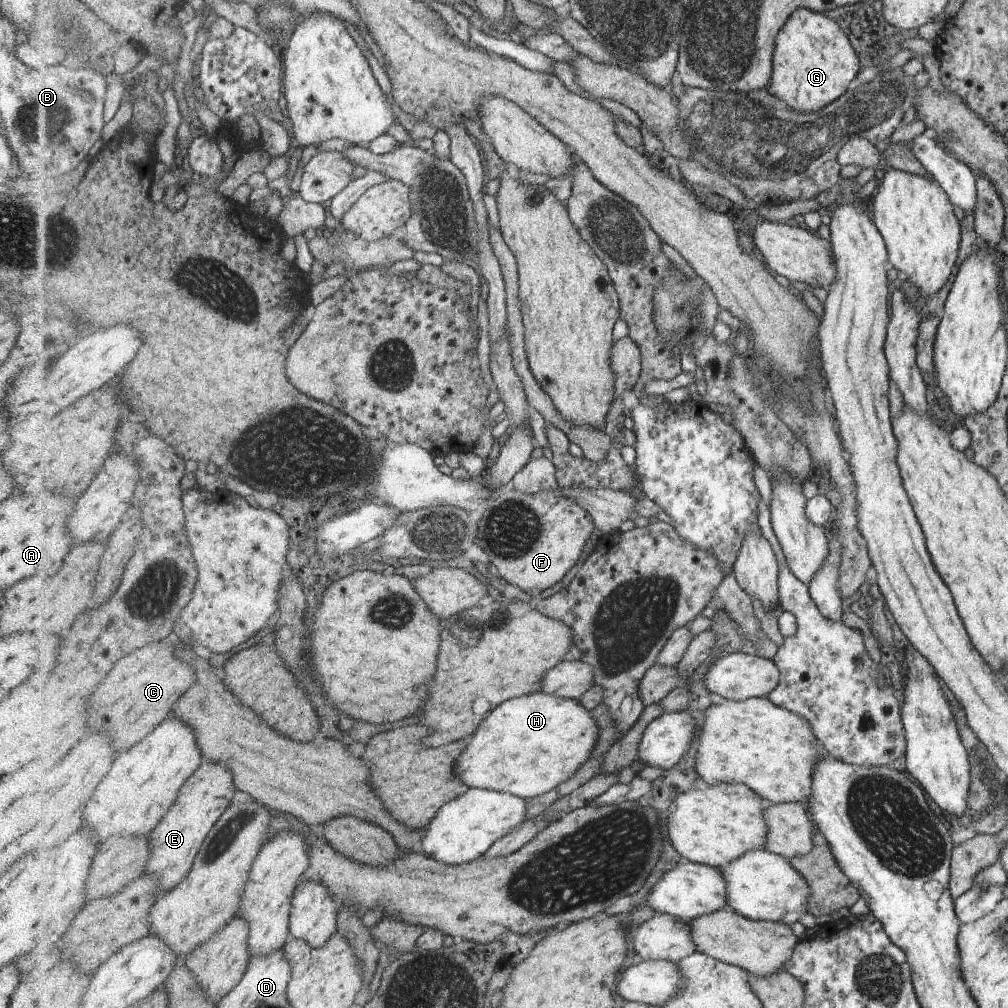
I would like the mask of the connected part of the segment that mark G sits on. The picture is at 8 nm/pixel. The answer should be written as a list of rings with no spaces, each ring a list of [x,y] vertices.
[[[808,9],[797,10],[776,39],[774,53],[774,74],[767,92],[784,101],[788,108],[799,113],[824,111],[829,104],[845,96],[851,82],[857,78],[862,66],[860,57],[852,46],[847,34],[835,20],[823,13]]]

